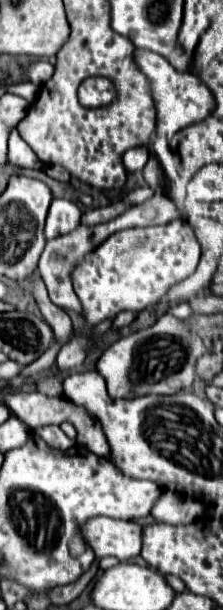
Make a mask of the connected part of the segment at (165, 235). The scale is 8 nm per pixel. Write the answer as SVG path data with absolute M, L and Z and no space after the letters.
M174 219L166 225L124 229L110 235L74 267L72 285L84 307L84 319L90 325L98 325L120 311L142 311L156 303L172 285L192 275L194 269L196 237L188 235L184 219Z

